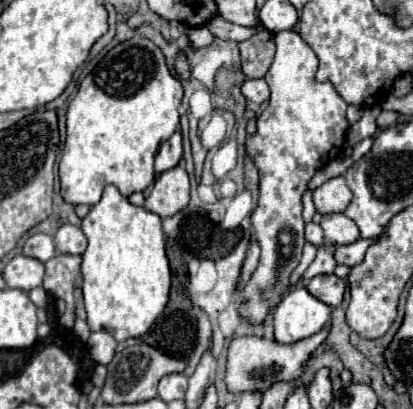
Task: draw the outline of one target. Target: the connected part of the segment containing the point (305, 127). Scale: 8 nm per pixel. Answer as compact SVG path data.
M281 32L275 34L275 44L277 44L277 54L275 60L265 76L269 88L271 88L271 100L263 114L259 116L259 130L257 134L247 138L247 154L253 158L255 166L259 168L259 204L257 210L251 216L251 224L257 236L257 242L261 246L261 258L251 274L249 282L237 292L235 298L235 310L239 318L243 318L247 324L257 326L263 324L267 318L269 310L279 304L279 300L289 292L289 276L301 262L301 248L305 244L303 230L305 222L301 218L301 196L307 190L307 182L311 176L329 160L335 160L337 154L345 150L345 134L349 128L349 122L345 118L347 102L329 86L329 82L317 82L315 72L317 72L317 56L309 46L305 46L305 40L293 32Z

